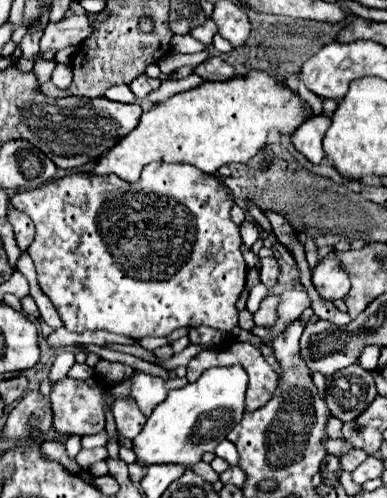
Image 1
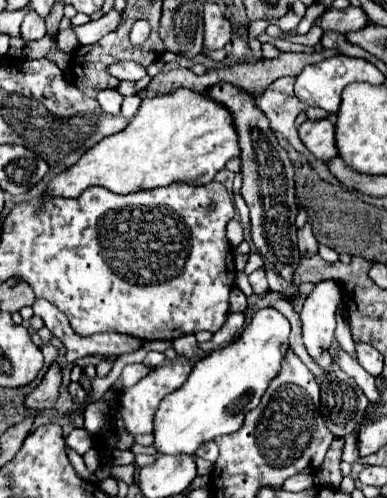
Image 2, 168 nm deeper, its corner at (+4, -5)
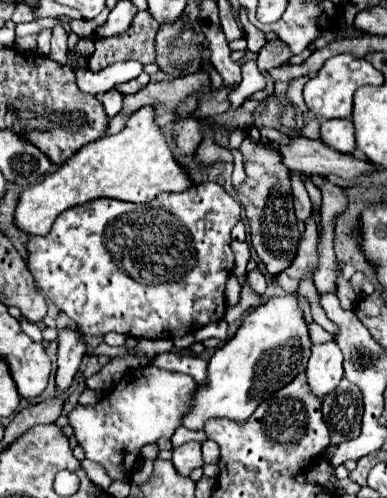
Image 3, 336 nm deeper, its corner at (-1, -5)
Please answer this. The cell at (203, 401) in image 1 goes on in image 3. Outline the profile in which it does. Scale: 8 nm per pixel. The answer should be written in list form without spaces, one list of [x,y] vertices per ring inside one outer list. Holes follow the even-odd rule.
[[[296,293],[270,297],[268,301],[258,305],[254,311],[250,311],[242,319],[242,325],[238,327],[236,335],[232,339],[228,339],[212,355],[212,359],[208,363],[208,387],[198,387],[198,391],[194,395],[192,411],[186,413],[186,417],[184,417],[184,423],[182,423],[184,427],[202,429],[202,425],[214,417],[228,417],[232,421],[244,423],[264,399],[268,399],[272,393],[276,393],[278,389],[282,389],[284,385],[288,385],[292,379],[296,379],[300,373],[306,371],[312,341],[310,341],[308,325],[304,321],[304,313],[298,303],[300,301],[298,301]]]

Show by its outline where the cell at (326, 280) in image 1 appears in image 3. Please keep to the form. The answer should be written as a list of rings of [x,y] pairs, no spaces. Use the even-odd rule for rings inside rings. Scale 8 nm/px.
[[[334,341],[312,345],[306,377],[312,395],[318,399],[324,399],[328,393],[332,393],[332,389],[336,389],[336,385],[340,385],[340,379],[344,377],[342,353]]]

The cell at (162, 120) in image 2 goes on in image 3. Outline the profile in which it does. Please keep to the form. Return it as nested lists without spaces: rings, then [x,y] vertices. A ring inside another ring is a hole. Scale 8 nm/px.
[[[142,107],[130,115],[120,133],[84,145],[84,149],[64,161],[64,165],[60,165],[52,175],[46,175],[38,185],[24,189],[14,211],[14,223],[26,235],[40,237],[50,231],[54,219],[62,211],[84,205],[92,199],[106,197],[130,203],[148,203],[164,191],[184,191],[188,187],[192,187],[192,183],[170,153],[166,137],[158,131],[154,111]]]

